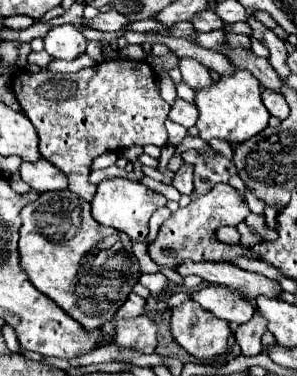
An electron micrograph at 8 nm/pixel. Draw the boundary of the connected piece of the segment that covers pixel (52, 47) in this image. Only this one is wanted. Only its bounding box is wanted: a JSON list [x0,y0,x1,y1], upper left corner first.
[43,25,87,59]

